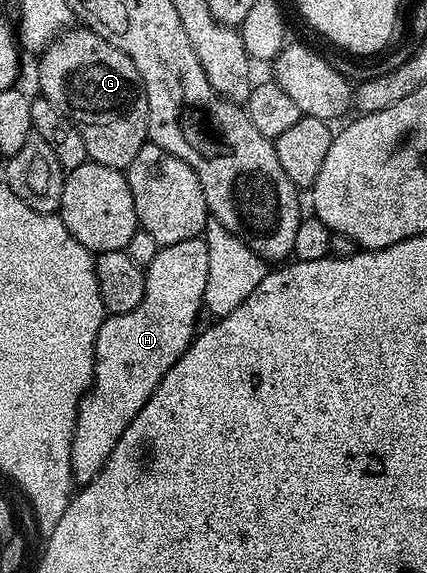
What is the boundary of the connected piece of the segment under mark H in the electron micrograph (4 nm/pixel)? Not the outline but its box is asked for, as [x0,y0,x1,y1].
[72,236,210,485]

